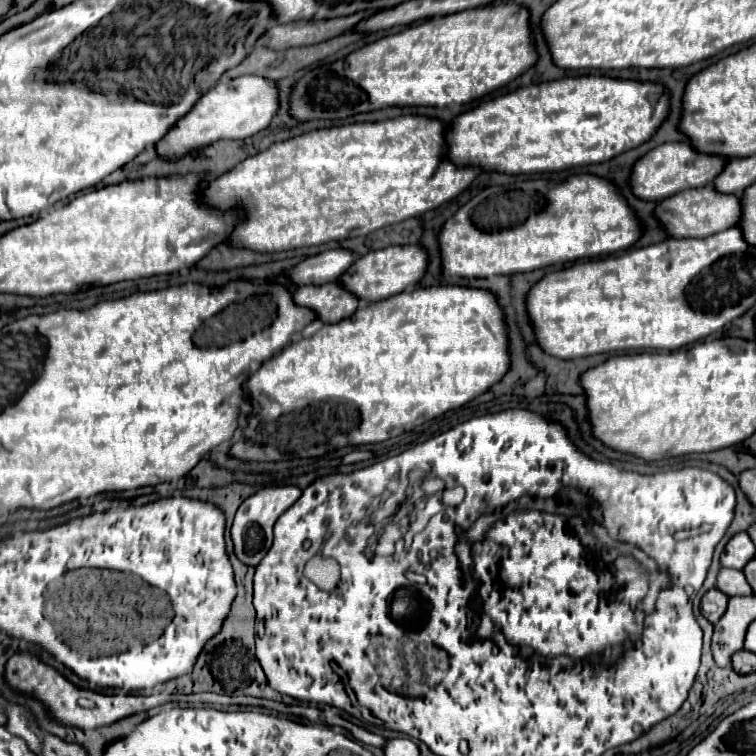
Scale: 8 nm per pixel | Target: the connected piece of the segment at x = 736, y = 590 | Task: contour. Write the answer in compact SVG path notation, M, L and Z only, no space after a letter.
M722 568L720 574L718 574L716 588L720 588L728 596L754 596L754 592L752 592L742 570Z

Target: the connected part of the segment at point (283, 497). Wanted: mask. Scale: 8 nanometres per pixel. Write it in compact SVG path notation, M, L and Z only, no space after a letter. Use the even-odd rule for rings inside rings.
M264 486L260 488L254 496L246 498L234 518L232 524L232 540L234 540L234 552L236 556L248 564L248 566L258 566L258 562L266 556L266 552L272 546L272 526L278 520L282 512L286 512L298 498L302 490L298 486Z

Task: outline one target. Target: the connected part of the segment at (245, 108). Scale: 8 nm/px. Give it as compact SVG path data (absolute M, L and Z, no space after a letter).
M246 74L232 80L220 80L220 84L210 88L200 98L200 104L196 104L196 108L192 108L192 112L188 112L188 116L184 116L184 120L180 120L180 124L176 124L176 128L172 128L172 132L168 132L168 136L164 136L164 140L156 144L156 150L164 158L178 158L190 150L198 150L222 138L230 140L250 138L256 132L268 128L278 110L280 110L280 90L276 80L256 74Z

